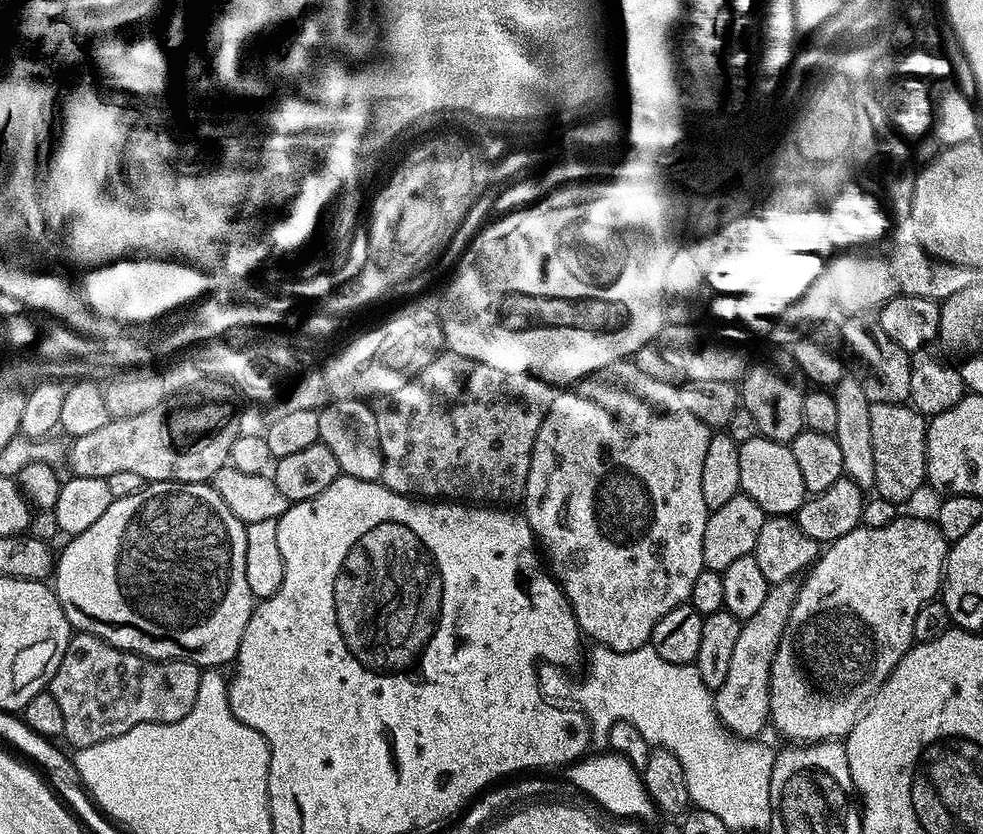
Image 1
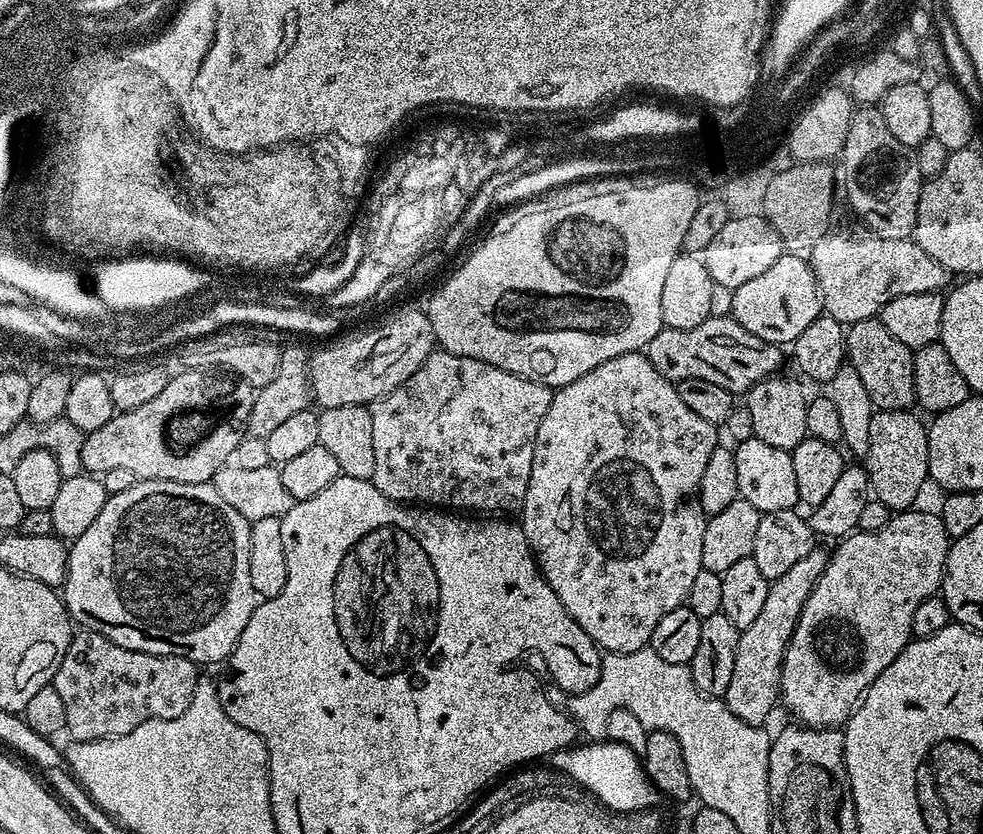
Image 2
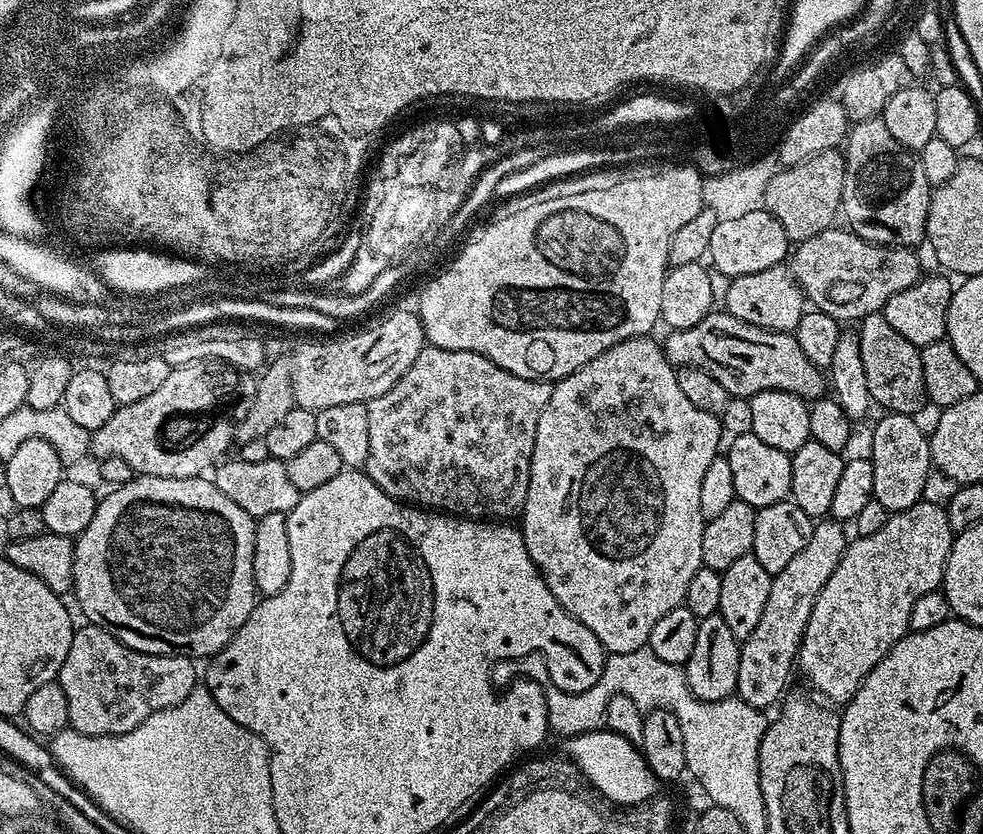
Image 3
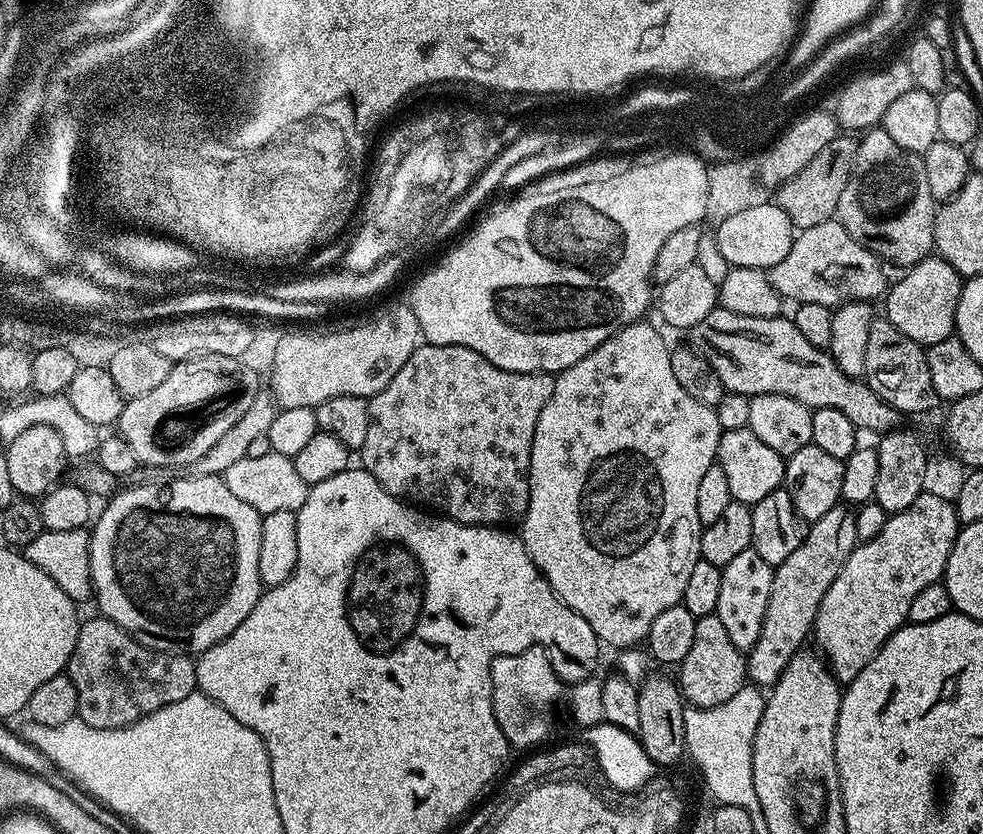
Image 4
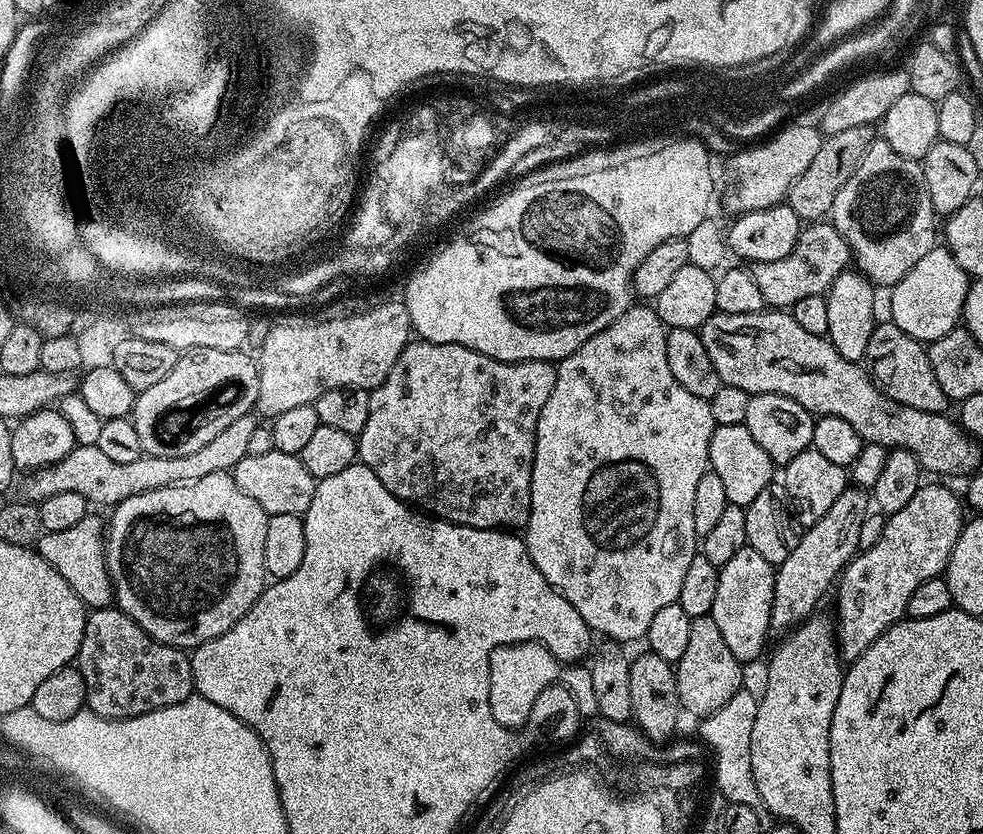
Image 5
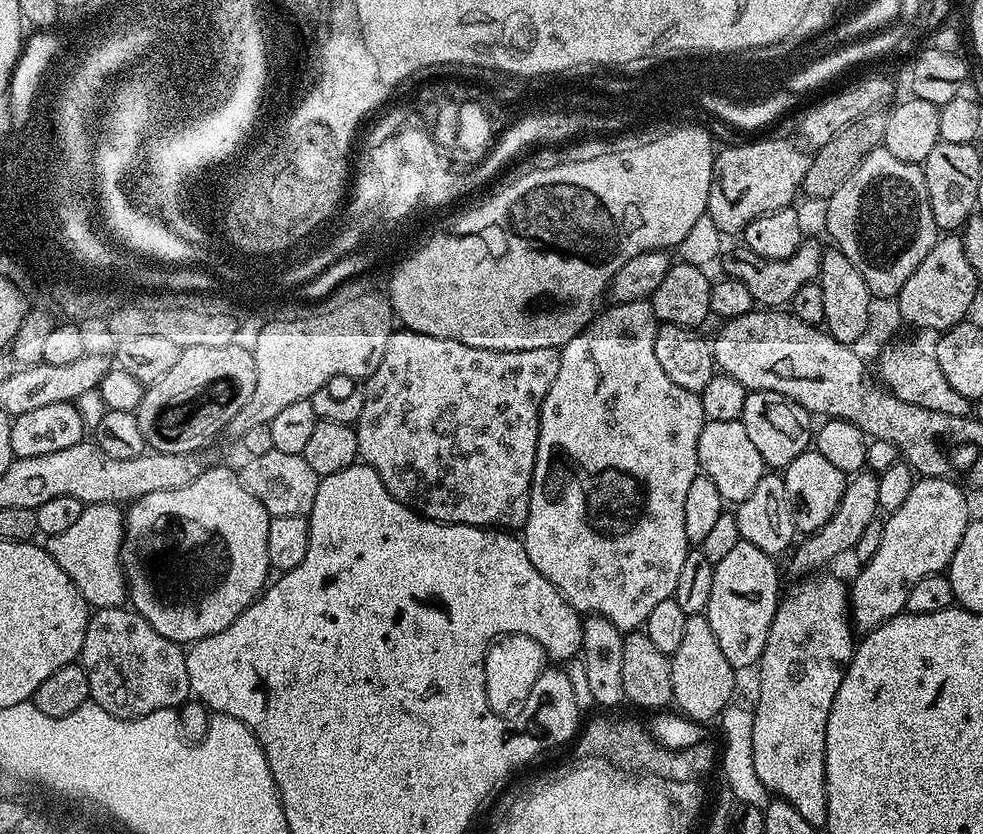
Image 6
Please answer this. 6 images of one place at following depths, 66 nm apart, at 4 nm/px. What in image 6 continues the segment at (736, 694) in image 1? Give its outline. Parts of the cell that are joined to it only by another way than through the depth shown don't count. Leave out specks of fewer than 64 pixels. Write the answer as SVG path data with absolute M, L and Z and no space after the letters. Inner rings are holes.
M861 470L851 477L844 485L844 493L838 502L838 510L826 522L826 526L819 528L817 532L811 533L807 538L795 545L792 556L792 568L799 574L812 574L823 564L831 562L835 556L843 552L851 553L855 549L858 538L862 538L866 526L870 526L872 520L877 519L880 507L878 506L878 482L879 475L871 470ZM800 544L800 545L799 545ZM796 552L796 553L795 553Z

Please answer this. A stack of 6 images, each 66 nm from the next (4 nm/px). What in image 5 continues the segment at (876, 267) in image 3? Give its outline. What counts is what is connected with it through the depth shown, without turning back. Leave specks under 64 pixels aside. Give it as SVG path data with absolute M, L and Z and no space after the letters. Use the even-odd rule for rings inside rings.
M812 222L801 227L798 242L794 246L794 250L790 250L790 254L786 254L786 258L778 258L778 262L752 264L750 271L754 282L758 282L758 290L762 290L765 305L772 310L788 310L791 309L794 302L799 302L801 298L824 296L829 286L834 282L834 278L838 278L838 274L845 272L852 263L852 252L848 249L848 243L844 241L842 234L838 234L838 230L833 224Z

